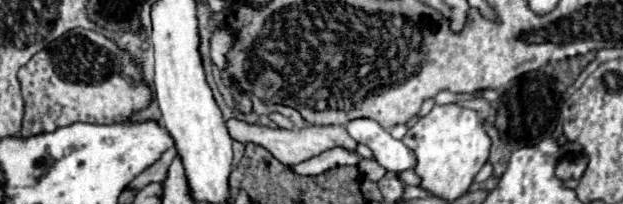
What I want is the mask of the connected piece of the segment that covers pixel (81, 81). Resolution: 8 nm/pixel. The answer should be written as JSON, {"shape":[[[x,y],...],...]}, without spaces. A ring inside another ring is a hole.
{"shape":[[[75,28],[37,52],[19,70],[21,92],[25,98],[23,136],[55,132],[77,120],[95,120],[95,124],[123,124],[137,110],[151,104],[153,92],[143,80],[141,66],[129,50],[121,50],[113,40],[95,30]]]}

